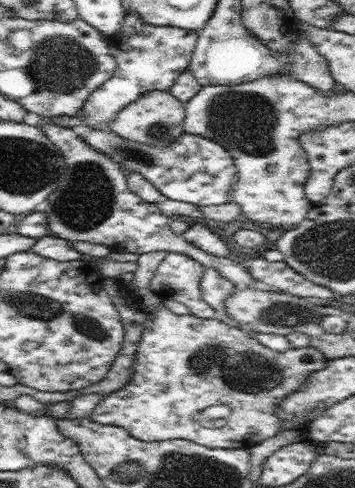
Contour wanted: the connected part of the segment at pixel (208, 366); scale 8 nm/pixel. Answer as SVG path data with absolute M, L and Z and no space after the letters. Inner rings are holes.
M161 304L153 314L149 315L148 312L147 322L142 330L142 335L138 342L138 347L136 348L136 361L133 363L133 376L131 380L118 391L113 391L110 395L102 398L102 401L96 404L94 411L91 413L91 418L96 421L96 423L123 427L130 432L132 437L142 441L156 442L187 439L188 441L193 441L211 448L249 450L250 447L254 447L255 444L281 431L283 421L277 417L277 411L283 399L288 394L300 389L307 382L308 376L312 372L320 371L326 365L327 361L327 357L311 345L306 345L302 348L292 347L286 351L274 351L262 345L255 336L249 335L246 329L238 327L228 321L223 321L218 317L208 319L199 318L192 314L176 315L176 313L172 313L170 309L167 309L164 304Z

